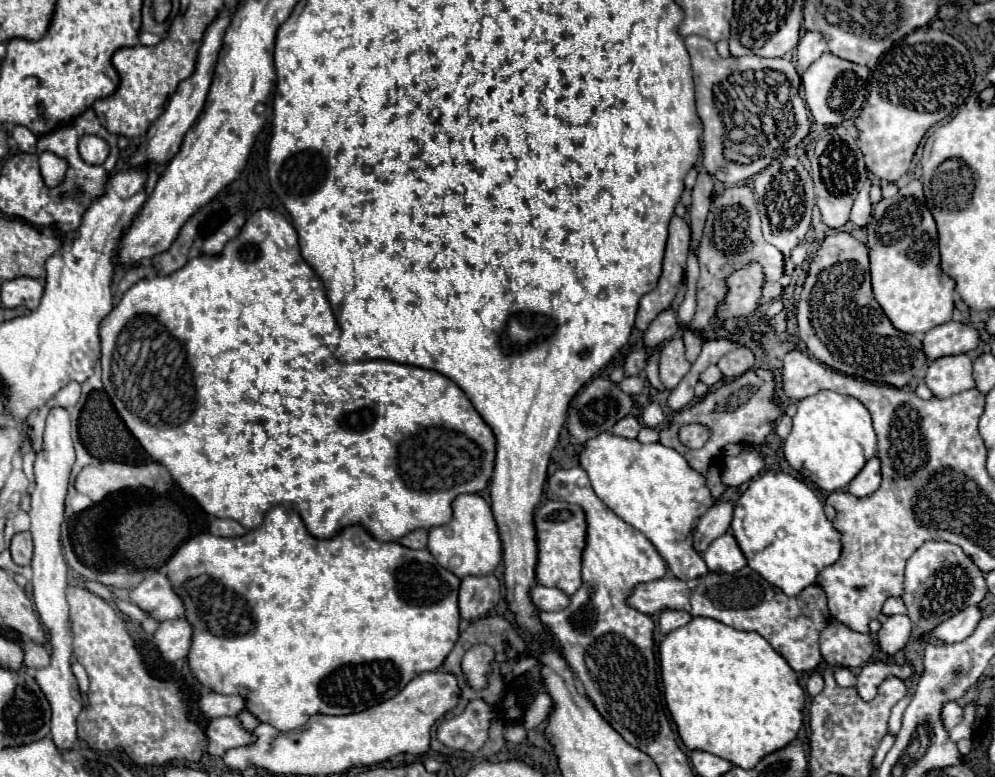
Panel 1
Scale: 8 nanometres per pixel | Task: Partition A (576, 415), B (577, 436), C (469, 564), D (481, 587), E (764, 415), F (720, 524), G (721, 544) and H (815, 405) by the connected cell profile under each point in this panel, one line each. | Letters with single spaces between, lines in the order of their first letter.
A B
C
D
E
F
G
H

